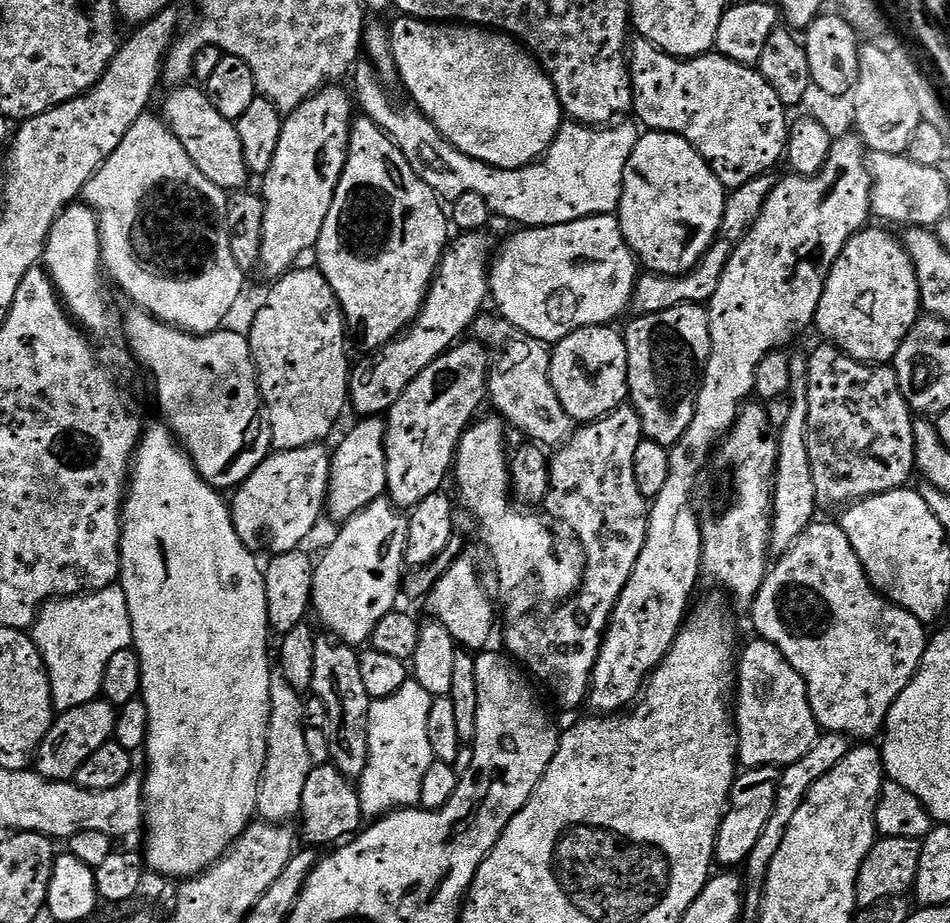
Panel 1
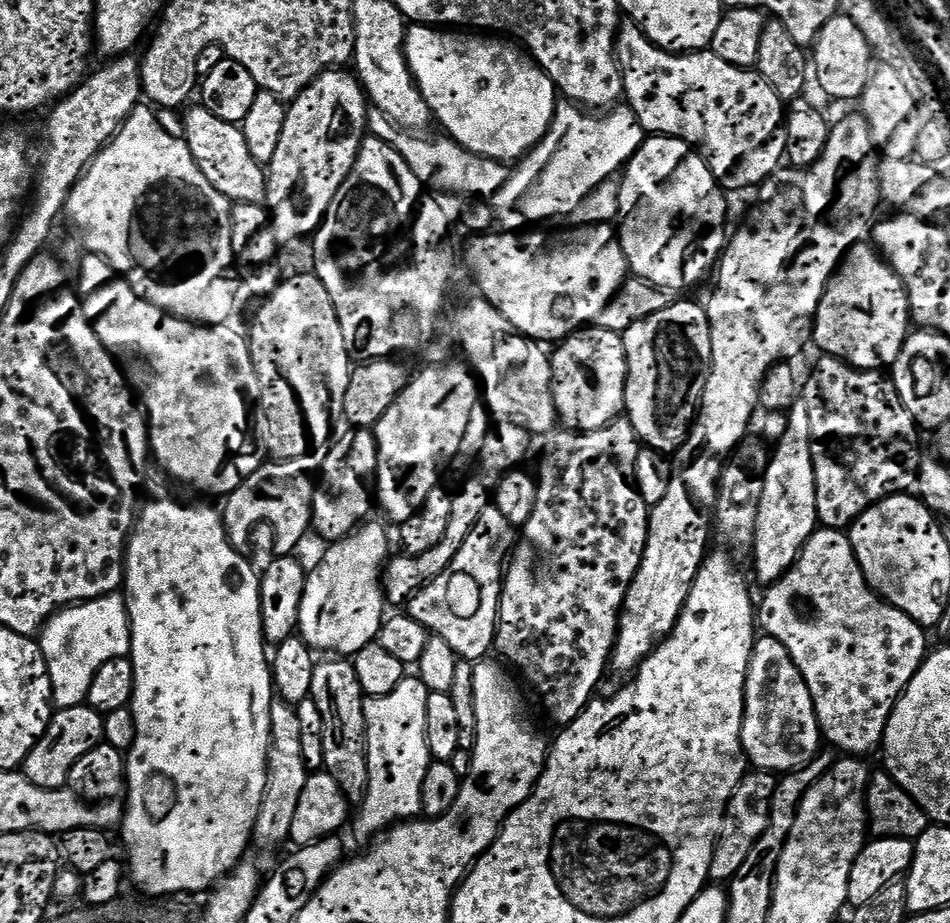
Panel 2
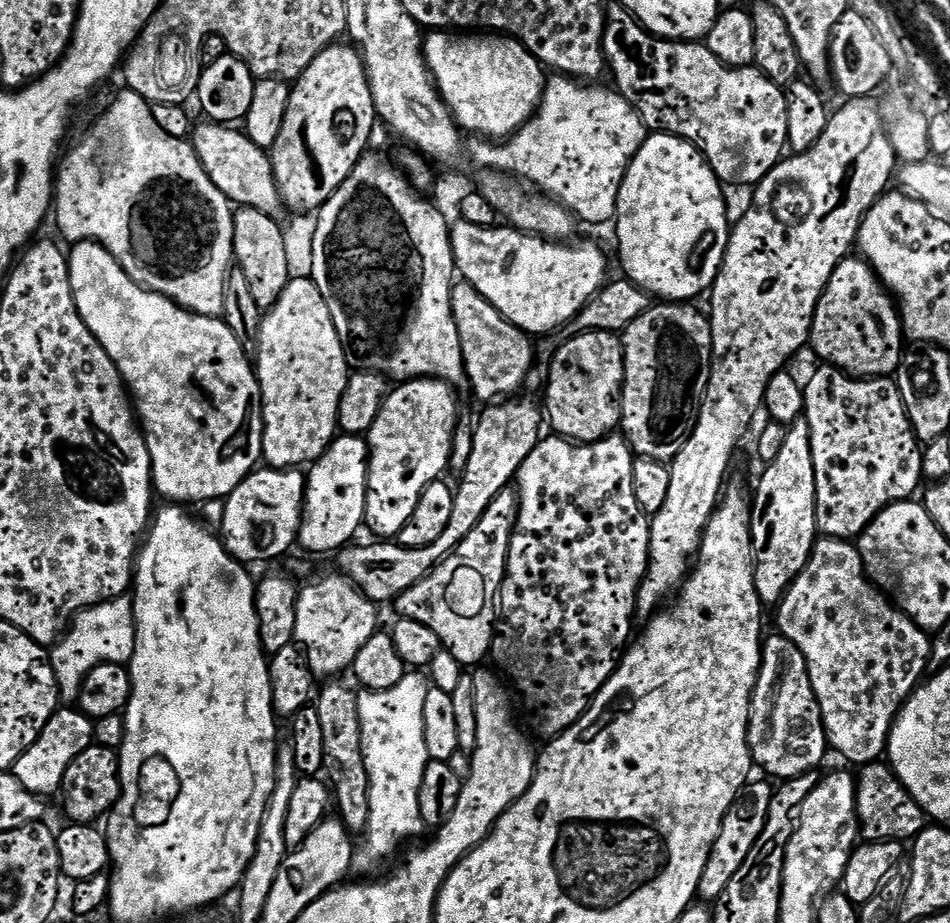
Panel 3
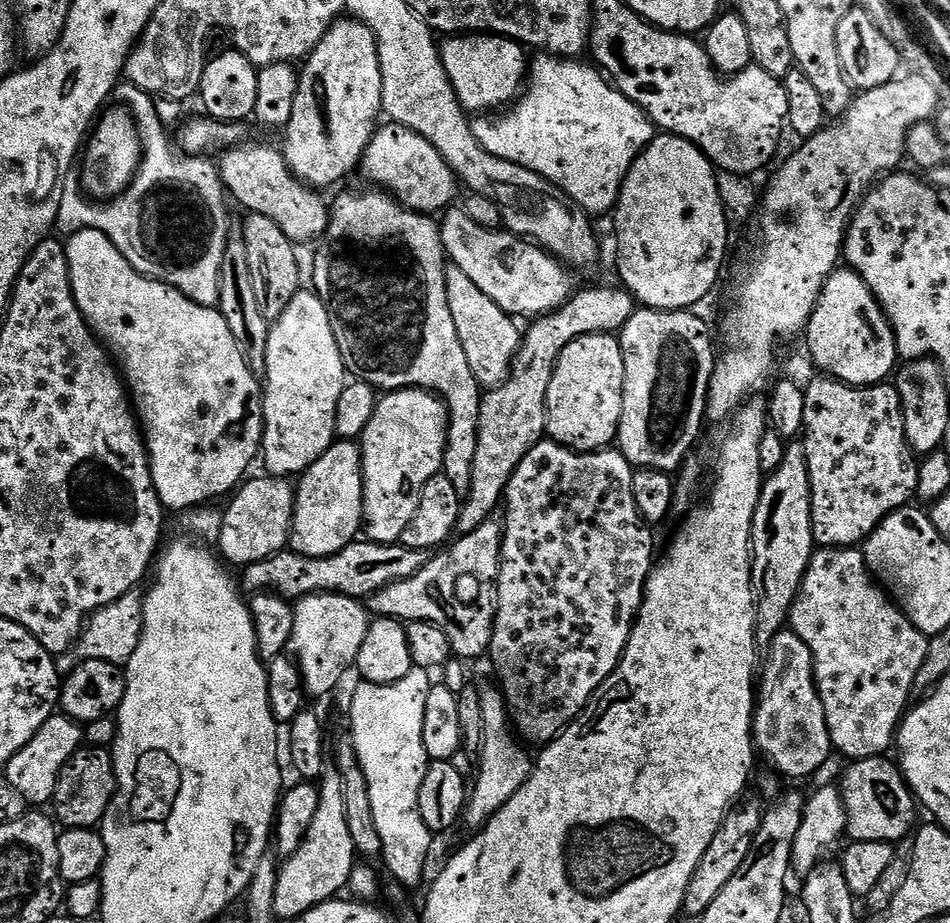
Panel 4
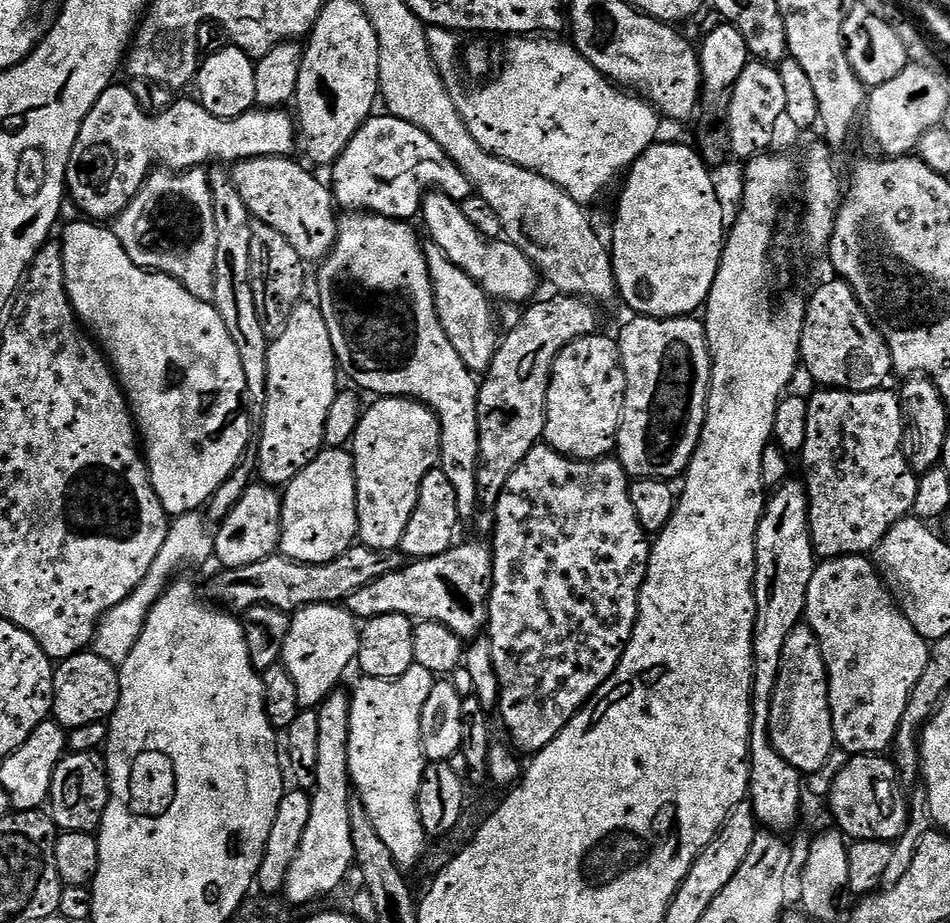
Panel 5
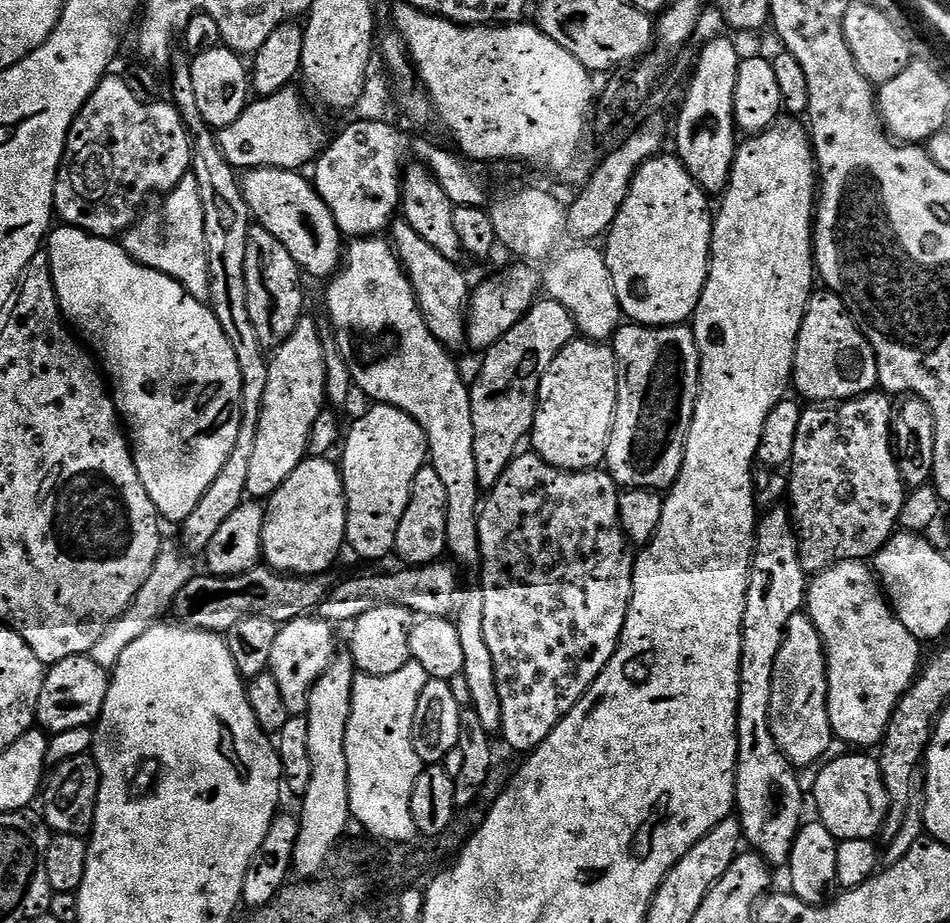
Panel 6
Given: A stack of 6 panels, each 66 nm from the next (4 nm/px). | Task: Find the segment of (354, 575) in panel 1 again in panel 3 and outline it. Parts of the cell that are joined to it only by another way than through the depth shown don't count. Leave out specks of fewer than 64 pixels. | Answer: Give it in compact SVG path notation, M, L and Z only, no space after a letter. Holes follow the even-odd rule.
M335 575L305 583L300 588L298 598L295 643L304 649L312 675L317 678L336 678L339 677L336 676L339 672L347 673L354 658L358 658L358 650L362 650L362 646L366 646L366 642L370 642L370 638L378 631L377 605L373 604L347 576Z

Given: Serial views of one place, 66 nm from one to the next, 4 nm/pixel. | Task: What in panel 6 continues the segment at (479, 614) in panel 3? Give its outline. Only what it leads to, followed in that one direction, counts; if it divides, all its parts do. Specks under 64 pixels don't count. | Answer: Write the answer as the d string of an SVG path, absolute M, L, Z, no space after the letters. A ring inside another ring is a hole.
M444 563L404 566L401 572L384 572L381 576L354 576L329 591L328 597L319 606L318 615L321 620L341 626L347 620L348 623L355 622L362 614L370 614L370 610L378 610L378 606L401 604L421 617L451 617L459 613L462 587L455 570L451 568L453 565Z

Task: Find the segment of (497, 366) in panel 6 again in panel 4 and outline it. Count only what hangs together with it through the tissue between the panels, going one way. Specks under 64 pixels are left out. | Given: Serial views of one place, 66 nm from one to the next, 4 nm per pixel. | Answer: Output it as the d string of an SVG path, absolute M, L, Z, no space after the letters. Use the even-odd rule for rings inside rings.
M615 286L616 288L588 288L585 292L577 291L572 295L568 301L566 301L563 306L556 309L554 312L549 312L547 316L542 316L531 321L532 324L529 328L526 328L526 331L523 333L522 339L520 341L520 348L516 352L516 356L512 360L512 371L509 372L508 377L504 379L502 383L499 384L494 389L485 391L483 393L481 402L480 402L480 417L478 418L478 451L474 453L474 474L470 478L470 490L468 491L467 496L463 497L462 503L460 505L460 517L456 523L456 532L463 534L465 532L473 532L478 529L478 526L481 526L482 523L487 520L493 519L494 511L496 508L501 507L504 491L508 488L508 483L510 478L514 474L514 470L518 466L518 462L522 462L522 458L526 458L526 454L531 448L539 442L539 440L545 435L546 432L546 397L548 391L550 390L550 378L554 374L554 366L556 365L556 360L562 354L562 350L566 350L566 346L572 340L577 340L583 336L594 336L597 334L616 334L619 333L621 328L626 326L626 322L630 322L630 318L633 314L636 313L637 303L636 299L626 291L623 286Z

